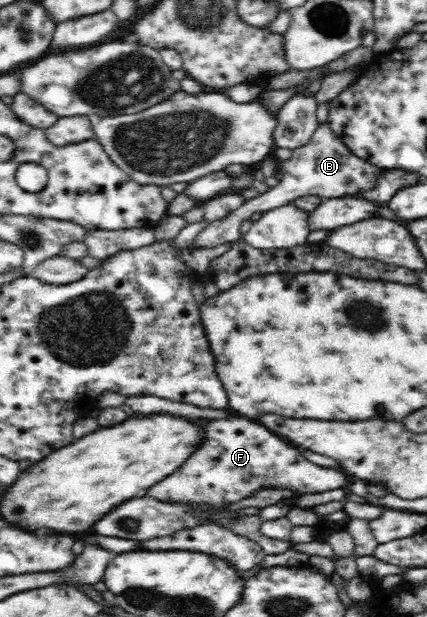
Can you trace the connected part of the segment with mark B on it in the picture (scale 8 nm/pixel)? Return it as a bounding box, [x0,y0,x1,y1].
[190,123,383,249]

